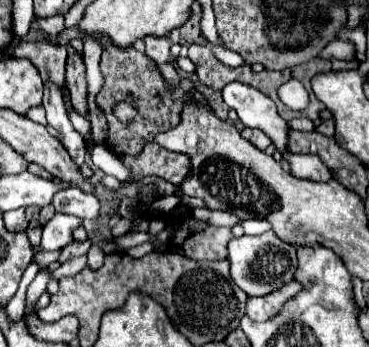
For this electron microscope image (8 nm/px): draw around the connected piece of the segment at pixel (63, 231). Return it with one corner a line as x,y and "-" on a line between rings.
56,213
46,225
44,225
44,231
42,231
42,249
44,251
58,251
62,249
64,245
72,243
74,237
72,237
72,231
76,227
80,227
82,221
78,221
76,217
72,215
64,215
64,213

